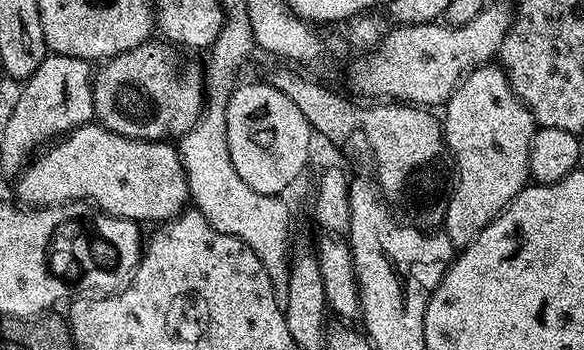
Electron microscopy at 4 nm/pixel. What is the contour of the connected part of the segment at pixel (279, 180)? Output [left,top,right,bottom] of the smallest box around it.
[227,81,315,195]

